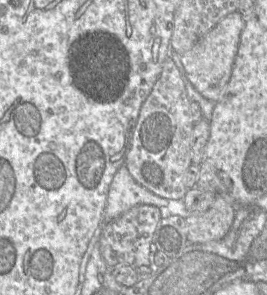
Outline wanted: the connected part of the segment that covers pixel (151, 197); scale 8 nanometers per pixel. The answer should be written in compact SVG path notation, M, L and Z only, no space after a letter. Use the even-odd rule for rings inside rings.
M123 164L115 173L107 194L103 222L109 222L138 205L167 206L169 199L157 196L138 184Z

